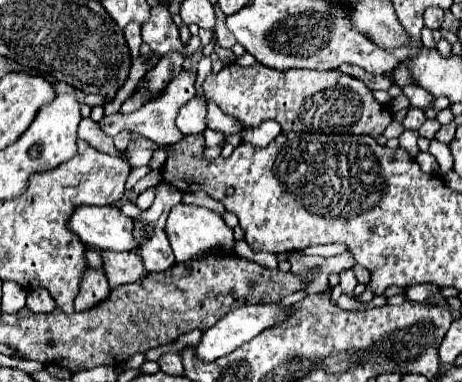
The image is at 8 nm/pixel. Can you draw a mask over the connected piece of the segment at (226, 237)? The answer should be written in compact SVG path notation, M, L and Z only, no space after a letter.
M182 202L170 210L166 218L166 234L172 244L176 262L186 262L190 258L198 258L208 252L218 252L220 248L224 252L232 252L232 244L234 244L232 230L224 224L220 214L202 206L192 206L192 204L182 204Z

